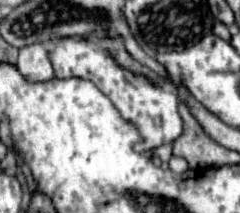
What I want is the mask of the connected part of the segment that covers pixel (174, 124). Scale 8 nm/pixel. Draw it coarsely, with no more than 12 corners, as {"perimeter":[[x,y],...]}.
{"perimeter":[[60,39],[58,79],[84,77],[138,125],[138,153],[174,143],[176,89],[116,65],[96,41]]}

